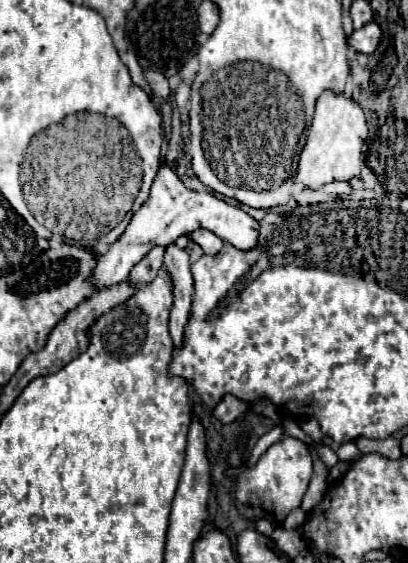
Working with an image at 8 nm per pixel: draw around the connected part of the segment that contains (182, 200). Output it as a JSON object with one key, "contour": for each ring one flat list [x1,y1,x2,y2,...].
{"contour":[[161,165,159,173,153,181,149,199,133,215,125,233,103,255,97,257,97,265,91,271,91,285,95,289,103,289,103,287,111,287,115,283,127,281,133,265,139,263,151,251,151,247,155,247,155,245,165,247,165,245,177,241,177,237,187,235,199,227,209,229,211,233,215,233,217,237,221,237,223,241,231,243,233,247,237,247,241,251,253,249,257,243,257,237,259,237,259,223,253,217,249,217,245,211,213,197,211,193,205,193,205,191,197,193,197,191,187,189,171,167]]}

